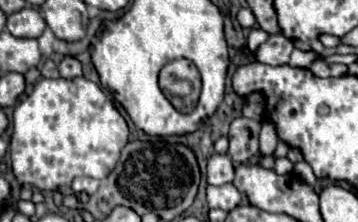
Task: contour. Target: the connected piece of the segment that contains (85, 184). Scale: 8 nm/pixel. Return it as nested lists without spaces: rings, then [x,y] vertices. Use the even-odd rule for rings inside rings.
[[[78,177],[78,179],[74,179],[72,189],[74,189],[74,193],[86,191],[88,195],[92,195],[92,193],[98,189],[98,185],[100,185],[98,179],[92,179],[92,177]]]

